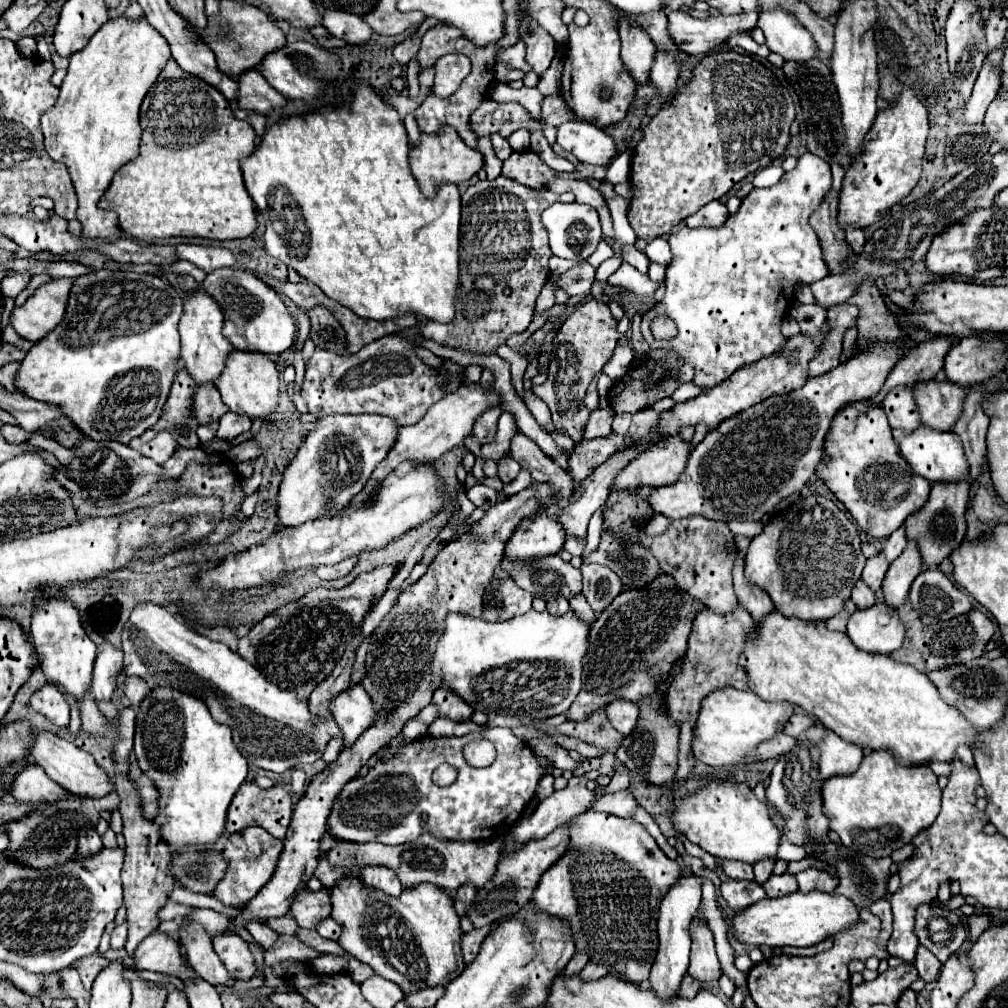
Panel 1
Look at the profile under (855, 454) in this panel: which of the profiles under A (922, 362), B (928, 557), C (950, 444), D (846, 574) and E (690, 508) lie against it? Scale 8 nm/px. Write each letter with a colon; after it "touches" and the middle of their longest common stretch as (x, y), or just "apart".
A: touches (873, 405)
B: touches (920, 508)
C: touches (907, 461)
D: touches (850, 516)
E: touches (831, 427)

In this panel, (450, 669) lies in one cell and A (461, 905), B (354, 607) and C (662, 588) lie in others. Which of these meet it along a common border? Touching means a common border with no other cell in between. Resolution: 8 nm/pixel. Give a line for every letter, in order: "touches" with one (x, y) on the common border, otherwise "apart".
A: apart
B: apart
C: touches (581, 670)

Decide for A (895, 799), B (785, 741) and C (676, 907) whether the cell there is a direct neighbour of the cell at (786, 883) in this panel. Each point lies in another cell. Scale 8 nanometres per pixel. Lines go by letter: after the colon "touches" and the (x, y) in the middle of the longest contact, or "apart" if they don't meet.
A: apart
B: apart
C: apart

